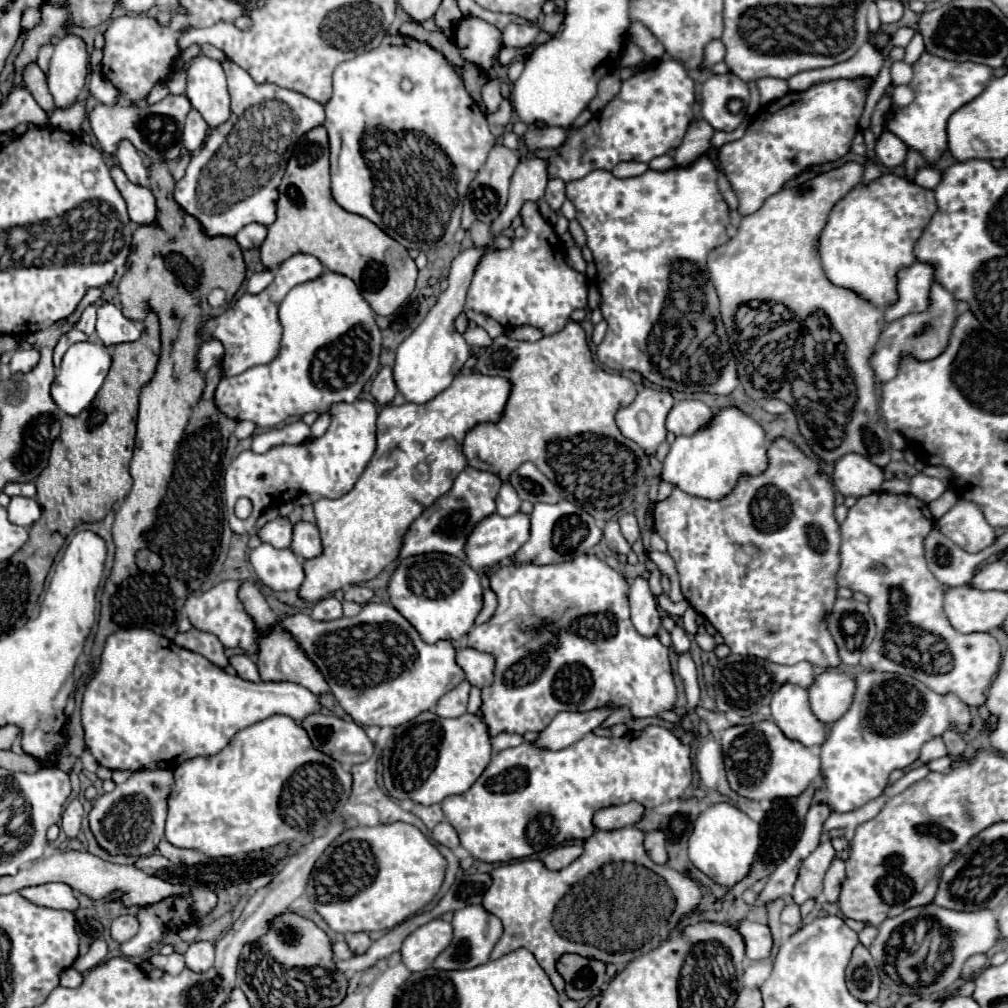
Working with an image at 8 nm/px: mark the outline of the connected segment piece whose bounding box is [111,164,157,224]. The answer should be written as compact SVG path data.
M119 164L111 166L111 176L113 176L113 182L117 184L121 196L127 202L129 218L137 224L153 224L157 208L155 208L155 196L151 194L151 190L129 182Z

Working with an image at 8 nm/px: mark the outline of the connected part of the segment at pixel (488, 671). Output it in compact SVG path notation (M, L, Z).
M463 648L457 650L457 664L465 670L467 682L471 682L477 688L489 686L493 682L495 658L491 658L491 654L479 652L475 648Z

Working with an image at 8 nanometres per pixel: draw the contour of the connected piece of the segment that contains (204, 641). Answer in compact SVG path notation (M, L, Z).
M191 628L187 632L179 632L173 638L173 642L177 646L181 646L181 648L187 648L191 652L197 652L197 654L205 656L207 660L211 660L219 668L227 668L229 666L229 660L225 656L225 648L219 642L219 638L215 638L213 634L207 634L207 632Z

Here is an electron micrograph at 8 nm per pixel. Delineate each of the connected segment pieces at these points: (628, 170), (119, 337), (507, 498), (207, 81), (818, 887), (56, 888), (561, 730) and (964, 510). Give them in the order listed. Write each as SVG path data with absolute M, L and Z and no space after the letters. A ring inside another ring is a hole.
M631 160L631 162L619 162L619 166L615 166L615 170L611 170L611 172L613 172L613 176L617 176L617 178L633 178L633 176L643 174L645 170L649 170L647 164Z
M105 302L97 310L95 338L105 342L107 346L115 346L121 342L133 342L141 334L139 326L123 316L121 308L111 302Z
M505 482L497 494L497 514L501 516L513 516L515 512L519 512L521 500L515 494L515 490L511 490L511 484Z
M199 56L187 68L185 96L205 118L209 128L217 128L229 118L229 90L219 62Z
M825 840L803 860L797 882L793 886L793 894L791 894L791 898L797 906L801 906L803 902L811 900L811 898L815 900L821 896L823 876L825 876L829 864L833 862L833 856L835 856L835 850L831 846L831 840Z
M49 882L49 884L39 884L39 886L29 886L23 888L21 894L31 900L37 906L45 908L57 908L57 910L77 910L79 902L75 896L75 890L63 882Z
M603 706L603 710L589 710L587 714L559 712L535 742L549 750L567 748L585 734L593 732L613 710L613 706Z
M959 498L939 520L941 532L967 552L981 552L995 542L995 530L987 524L979 504Z

